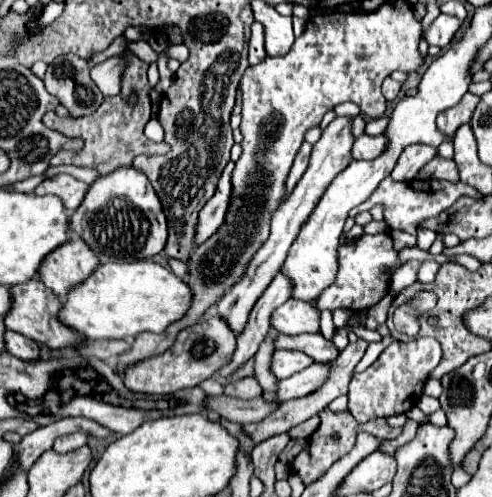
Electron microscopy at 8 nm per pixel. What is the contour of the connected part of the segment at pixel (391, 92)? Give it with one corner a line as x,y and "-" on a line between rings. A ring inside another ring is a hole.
386,78
386,80
384,80
384,84
382,84
382,92
384,92
386,100
394,100
394,98
398,96
400,88
402,88
402,84
400,84
400,82
396,82
396,80
392,80
392,78

